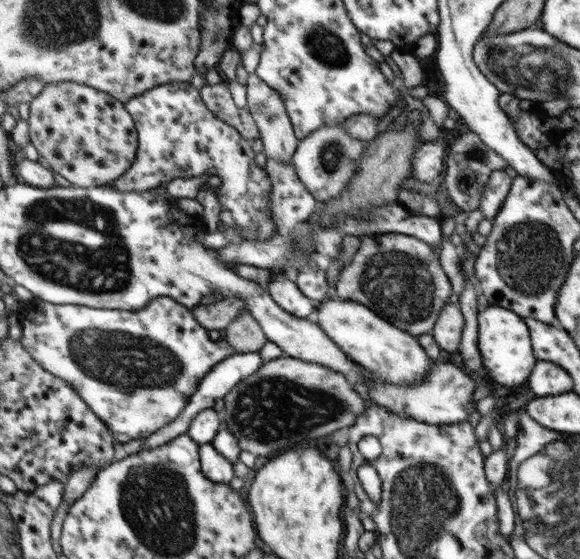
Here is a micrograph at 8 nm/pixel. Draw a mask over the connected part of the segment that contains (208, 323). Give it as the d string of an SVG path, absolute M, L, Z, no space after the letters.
M234 298L231 301L216 300L209 305L199 303L191 309L191 313L204 328L219 331L236 320L239 311L245 309L248 310L247 304L242 299Z

